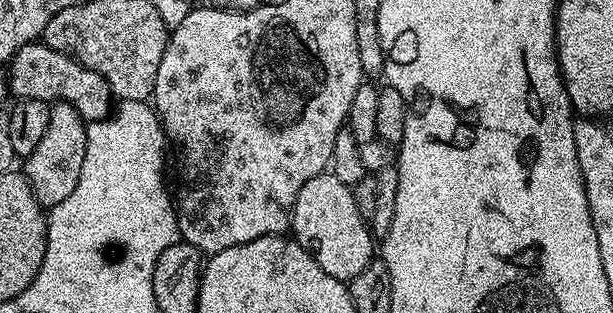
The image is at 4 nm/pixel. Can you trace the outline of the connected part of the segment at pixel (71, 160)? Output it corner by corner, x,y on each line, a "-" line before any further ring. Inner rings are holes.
65,101
55,102
50,108
50,123
46,123
46,131
34,147
34,151
23,162
22,172
32,184
32,193
38,203
51,207
62,203
74,187
78,187
78,179
82,175
82,159
86,159
86,131
88,125
78,115
74,107

